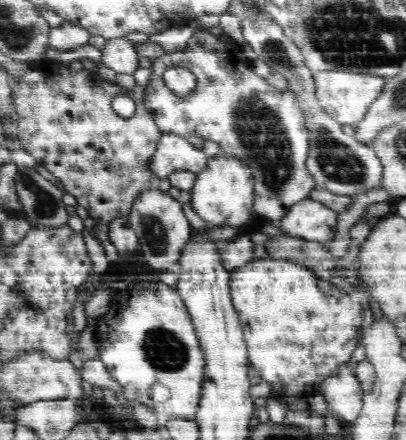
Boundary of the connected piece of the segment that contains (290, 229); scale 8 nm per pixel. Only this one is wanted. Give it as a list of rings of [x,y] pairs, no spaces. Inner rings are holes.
[[[308,197],[288,209],[282,229],[288,236],[328,244],[337,232],[338,214],[328,206]]]

